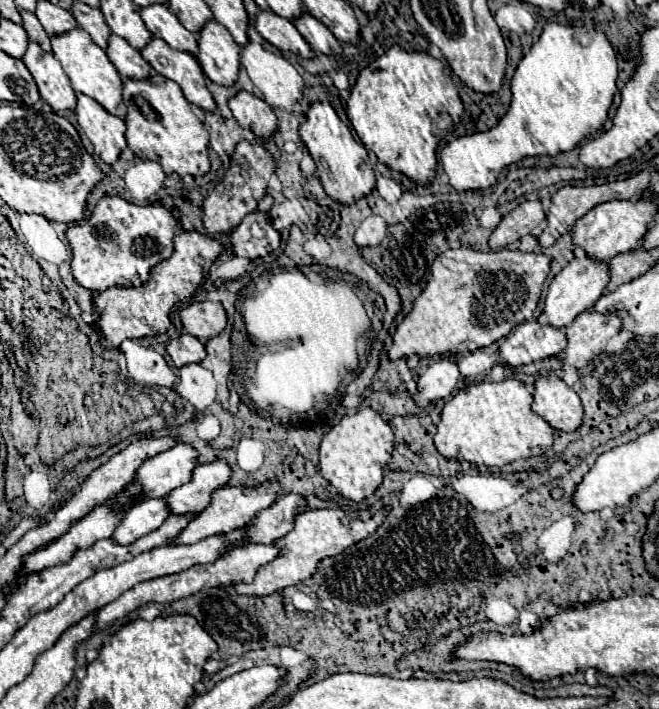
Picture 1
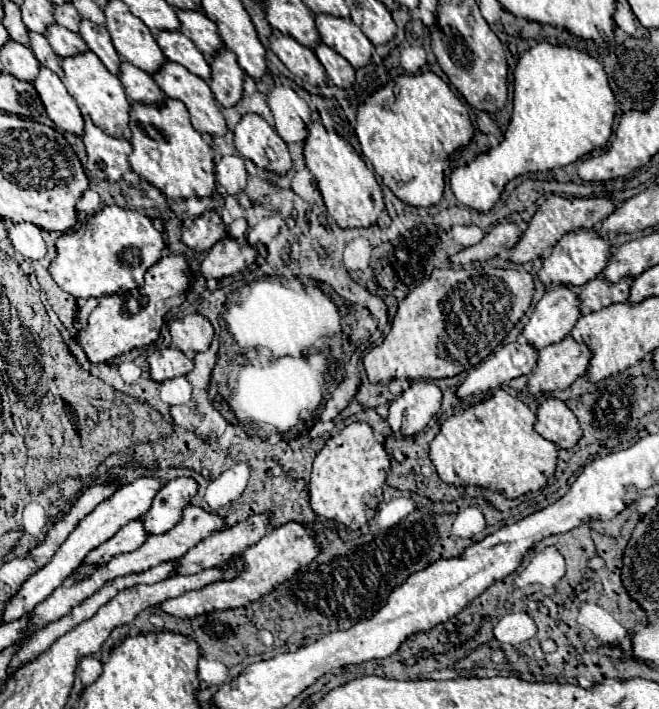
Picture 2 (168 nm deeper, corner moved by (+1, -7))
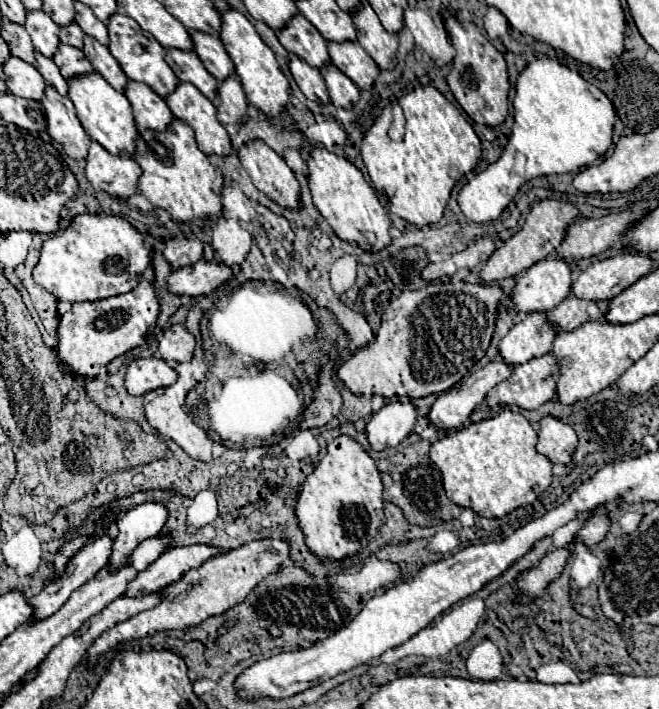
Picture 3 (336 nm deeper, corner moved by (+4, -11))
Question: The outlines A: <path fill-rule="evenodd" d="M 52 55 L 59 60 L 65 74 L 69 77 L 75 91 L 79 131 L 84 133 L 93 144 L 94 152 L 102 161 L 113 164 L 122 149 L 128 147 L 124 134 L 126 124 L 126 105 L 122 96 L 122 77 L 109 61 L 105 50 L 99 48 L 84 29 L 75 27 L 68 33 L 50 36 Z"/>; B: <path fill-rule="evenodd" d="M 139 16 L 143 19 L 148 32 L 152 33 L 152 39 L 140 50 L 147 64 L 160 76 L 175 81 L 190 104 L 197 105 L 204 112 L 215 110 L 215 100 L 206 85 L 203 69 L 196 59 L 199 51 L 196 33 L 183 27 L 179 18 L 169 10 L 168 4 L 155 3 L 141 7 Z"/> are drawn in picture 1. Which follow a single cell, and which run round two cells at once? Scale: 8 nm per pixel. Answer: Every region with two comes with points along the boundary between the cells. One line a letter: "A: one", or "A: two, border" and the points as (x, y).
A: two, border (75, 92), (82, 92), (94, 98), (107, 111), (123, 118)
B: two, border (152, 36), (160, 36), (172, 47), (190, 52), (195, 56)

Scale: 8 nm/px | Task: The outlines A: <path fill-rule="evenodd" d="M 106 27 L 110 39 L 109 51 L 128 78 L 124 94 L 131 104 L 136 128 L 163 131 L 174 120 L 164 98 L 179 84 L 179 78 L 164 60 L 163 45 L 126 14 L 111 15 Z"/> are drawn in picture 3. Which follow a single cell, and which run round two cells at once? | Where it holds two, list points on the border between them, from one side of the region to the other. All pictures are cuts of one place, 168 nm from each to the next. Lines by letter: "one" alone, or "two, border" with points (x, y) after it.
A: two, border (128, 79), (143, 81), (163, 99)

